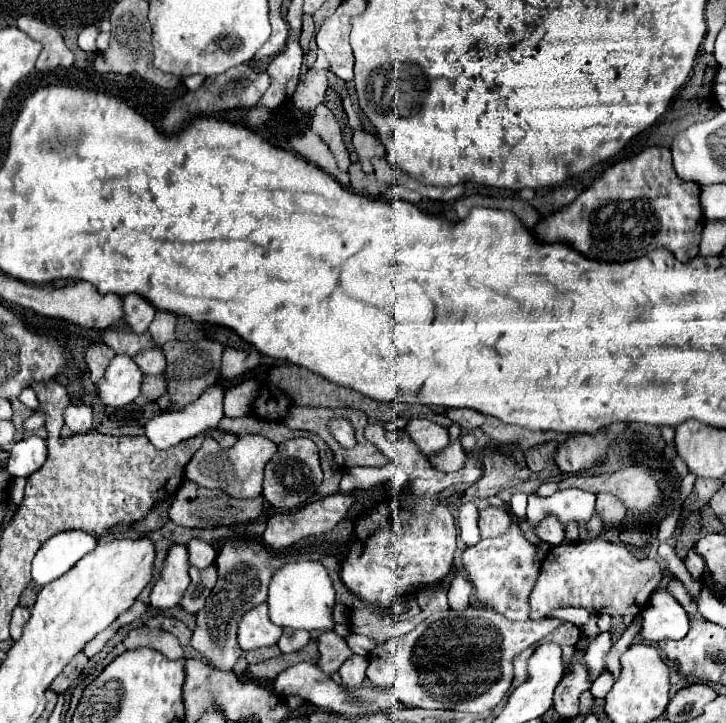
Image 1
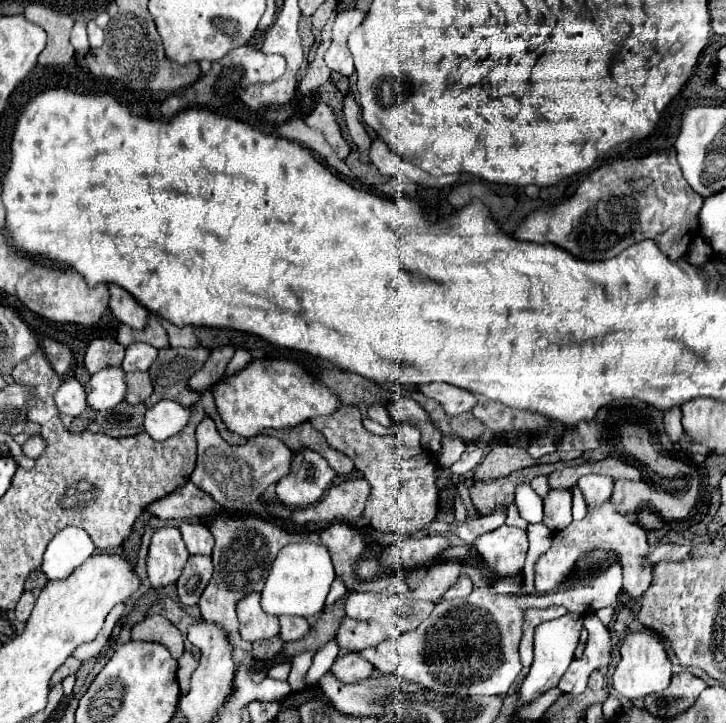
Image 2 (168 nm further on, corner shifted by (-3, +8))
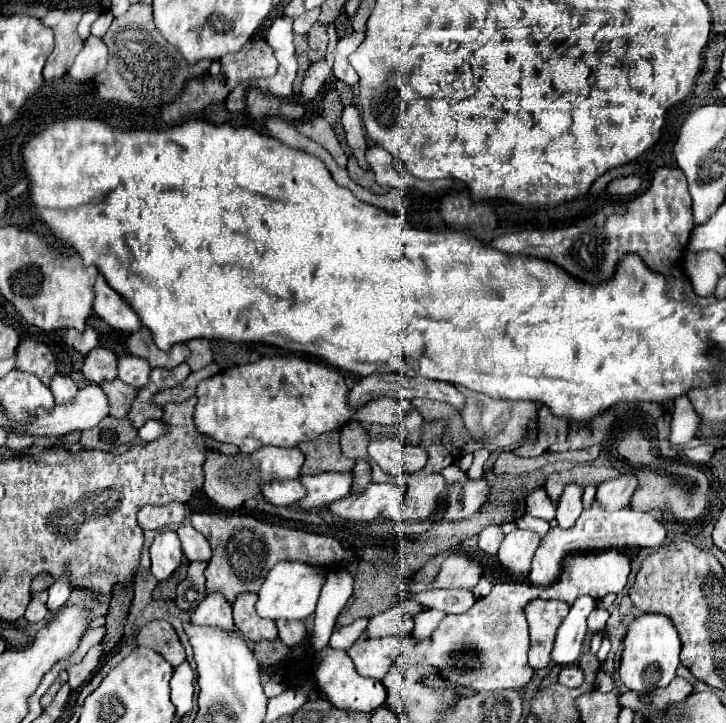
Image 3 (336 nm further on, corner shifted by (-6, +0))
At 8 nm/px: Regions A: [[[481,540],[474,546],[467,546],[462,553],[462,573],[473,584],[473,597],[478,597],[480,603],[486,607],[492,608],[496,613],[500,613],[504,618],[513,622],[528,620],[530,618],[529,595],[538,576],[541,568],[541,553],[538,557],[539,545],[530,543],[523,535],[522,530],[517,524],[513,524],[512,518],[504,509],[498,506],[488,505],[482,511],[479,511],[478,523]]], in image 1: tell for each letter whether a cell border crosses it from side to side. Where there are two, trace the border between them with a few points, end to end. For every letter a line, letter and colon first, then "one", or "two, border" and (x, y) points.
A: two, border (512, 523), (508, 530), (499, 536), (481, 538)

